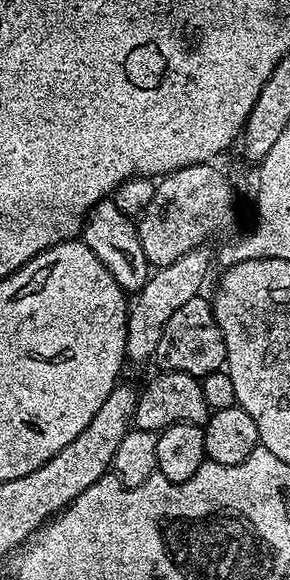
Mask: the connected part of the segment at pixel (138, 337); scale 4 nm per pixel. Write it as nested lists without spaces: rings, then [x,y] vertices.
[[[201,246],[182,254],[170,266],[157,268],[148,277],[139,292],[135,293],[128,309],[128,325],[126,326],[125,357],[136,364],[144,364],[156,355],[158,338],[162,338],[162,330],[166,330],[166,322],[174,318],[174,310],[179,310],[190,298],[201,295],[204,279],[214,264],[214,252],[211,247]]]

